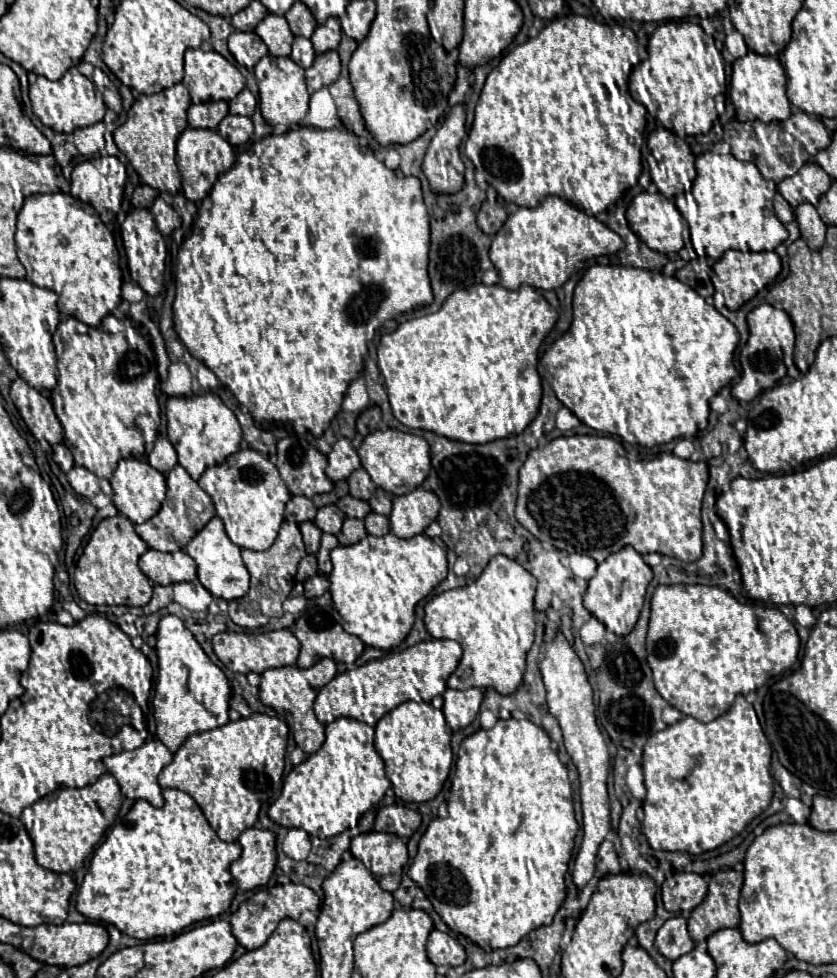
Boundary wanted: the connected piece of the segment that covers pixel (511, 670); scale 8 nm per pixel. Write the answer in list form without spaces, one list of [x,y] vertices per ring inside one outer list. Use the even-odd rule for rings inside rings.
[[[494,555],[482,575],[464,587],[444,591],[434,595],[424,611],[424,625],[428,633],[436,639],[454,639],[462,645],[464,655],[456,667],[456,671],[448,677],[450,689],[470,689],[470,687],[494,687],[502,695],[510,695],[518,689],[526,669],[526,653],[534,643],[534,593],[536,593],[536,579],[514,559],[506,555]]]

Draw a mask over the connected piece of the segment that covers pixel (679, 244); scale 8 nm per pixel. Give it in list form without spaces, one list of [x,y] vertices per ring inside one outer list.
[[[640,193],[632,199],[628,211],[626,211],[626,219],[630,229],[654,251],[658,253],[676,253],[680,251],[684,244],[690,240],[689,226],[680,211],[676,209],[676,205],[672,201],[668,201],[662,193]]]

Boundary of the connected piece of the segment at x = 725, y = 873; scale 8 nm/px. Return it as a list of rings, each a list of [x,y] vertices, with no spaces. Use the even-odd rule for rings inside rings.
[[[720,869],[708,879],[708,895],[688,917],[688,933],[700,943],[718,929],[738,927],[738,899],[742,889],[742,873],[734,869]]]

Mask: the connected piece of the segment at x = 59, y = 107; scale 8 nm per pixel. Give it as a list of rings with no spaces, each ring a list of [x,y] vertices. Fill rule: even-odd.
[[[70,67],[66,75],[58,81],[50,81],[46,77],[38,77],[34,85],[30,85],[30,101],[34,115],[50,129],[60,133],[72,133],[78,127],[88,127],[102,121],[106,105],[102,101],[100,91],[96,91],[94,83],[84,77],[76,67]]]

